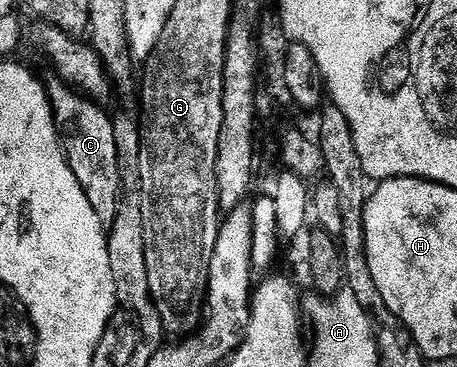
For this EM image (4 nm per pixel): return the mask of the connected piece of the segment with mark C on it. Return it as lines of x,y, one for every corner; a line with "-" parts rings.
60,81
48,84
47,90
49,101
53,105
53,122
57,124
65,160
69,163
71,173
75,175
75,181
79,181
87,201
91,203
91,209
97,214
97,222
108,225
117,216
118,206
123,199
121,196
123,169
119,165
113,119
105,116
101,112
104,110
92,99

